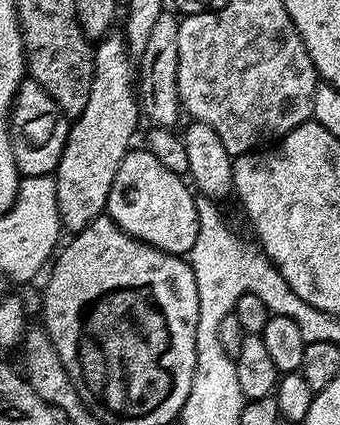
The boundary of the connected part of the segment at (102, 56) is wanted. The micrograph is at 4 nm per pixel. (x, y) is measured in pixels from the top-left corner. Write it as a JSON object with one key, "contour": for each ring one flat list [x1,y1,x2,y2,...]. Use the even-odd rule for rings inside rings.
{"contour":[[109,33,95,44,92,53,92,84,90,85,90,101,86,101,86,109,75,116,68,129,68,140,56,163,54,178,56,181,56,200,61,228,65,232,78,235,86,231,102,214,108,205,110,189,114,185,114,177,118,173,118,165,126,157,130,149,128,143,136,126,142,123,142,112,138,98,138,71,134,59,128,56,130,46,125,36,120,33]]}

